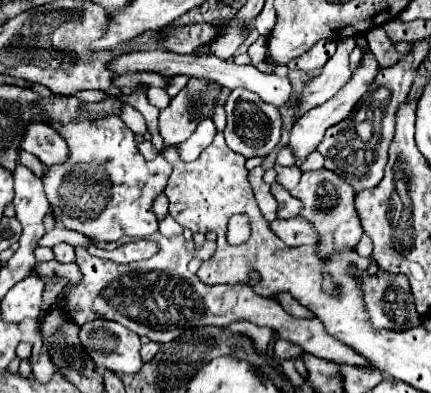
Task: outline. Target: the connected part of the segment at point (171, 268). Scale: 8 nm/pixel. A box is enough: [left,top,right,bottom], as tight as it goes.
[63,233,369,365]

